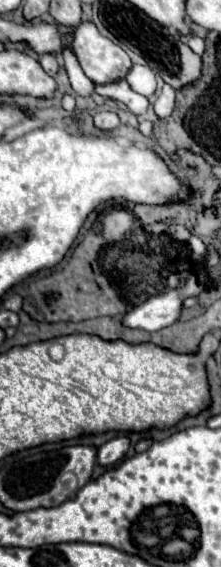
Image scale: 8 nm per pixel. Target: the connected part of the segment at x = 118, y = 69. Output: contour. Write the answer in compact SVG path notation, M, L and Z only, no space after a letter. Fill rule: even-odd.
M79 25L71 49L85 75L97 85L119 81L131 69L129 55L117 43L103 37L95 25Z

